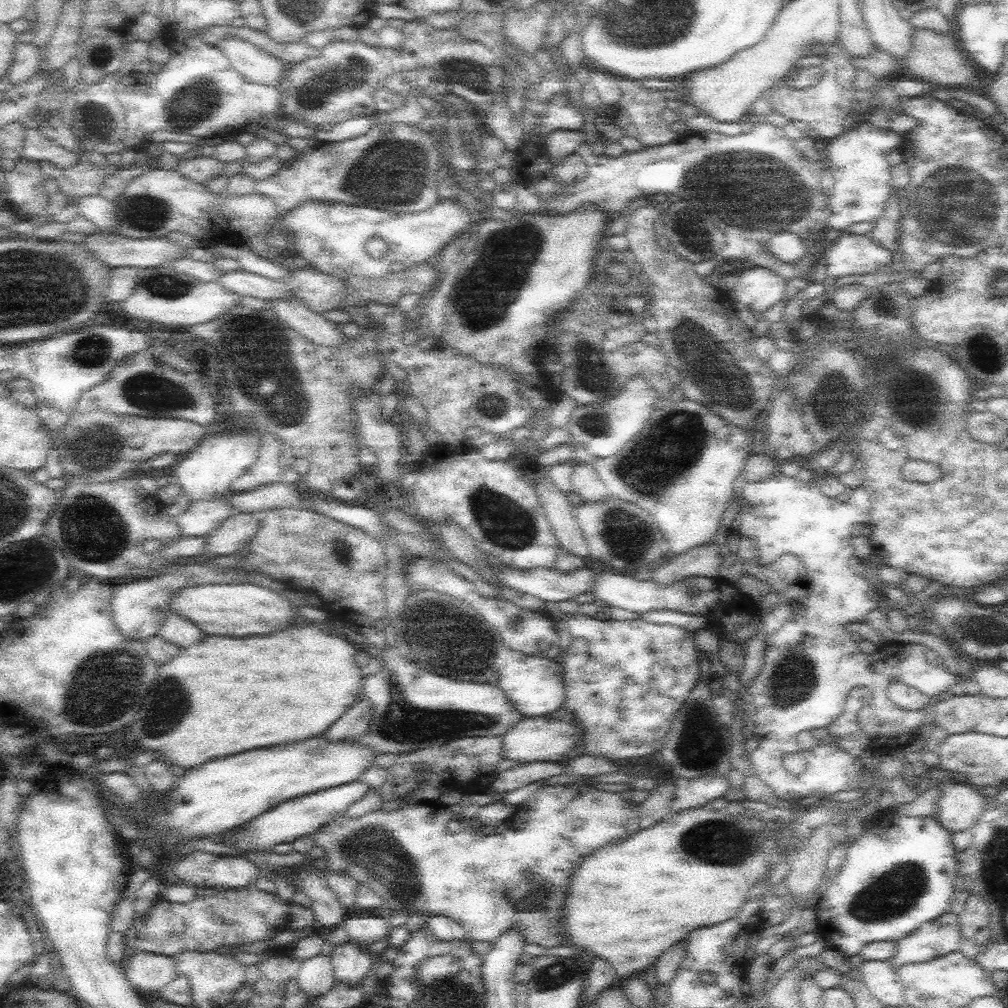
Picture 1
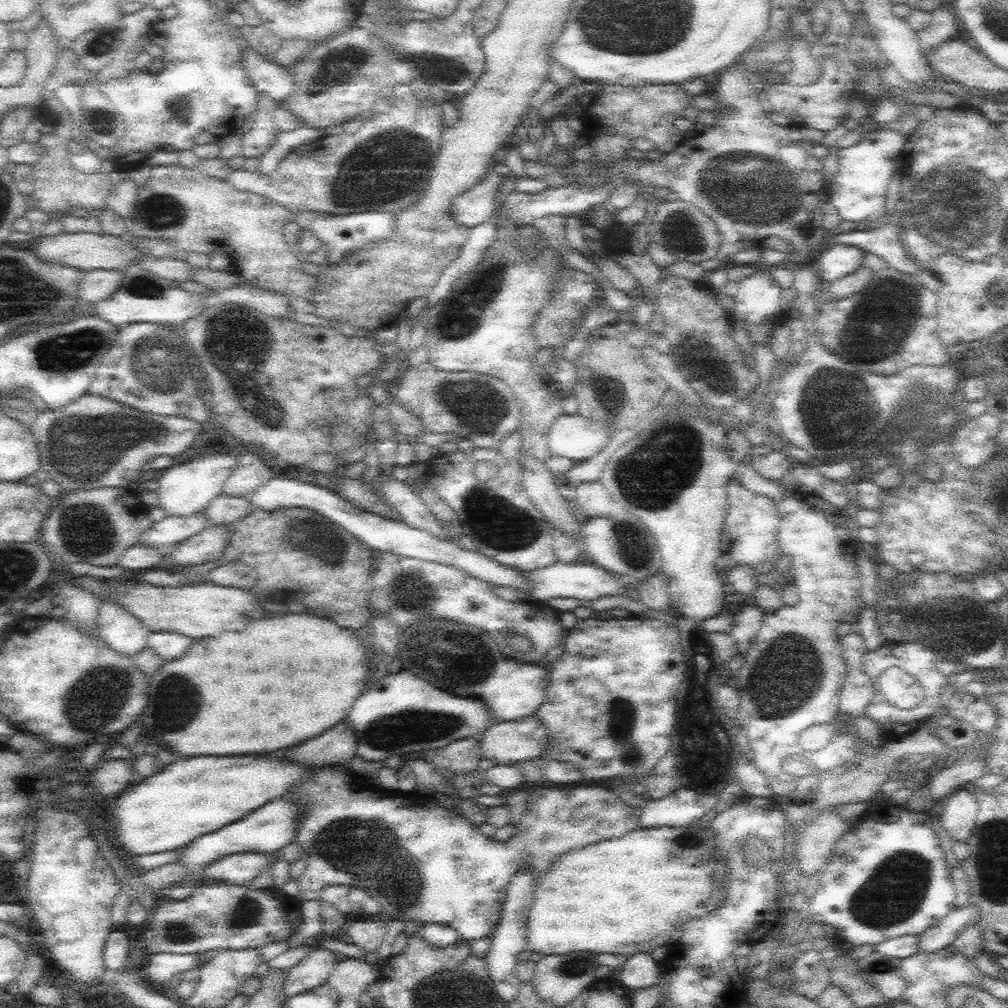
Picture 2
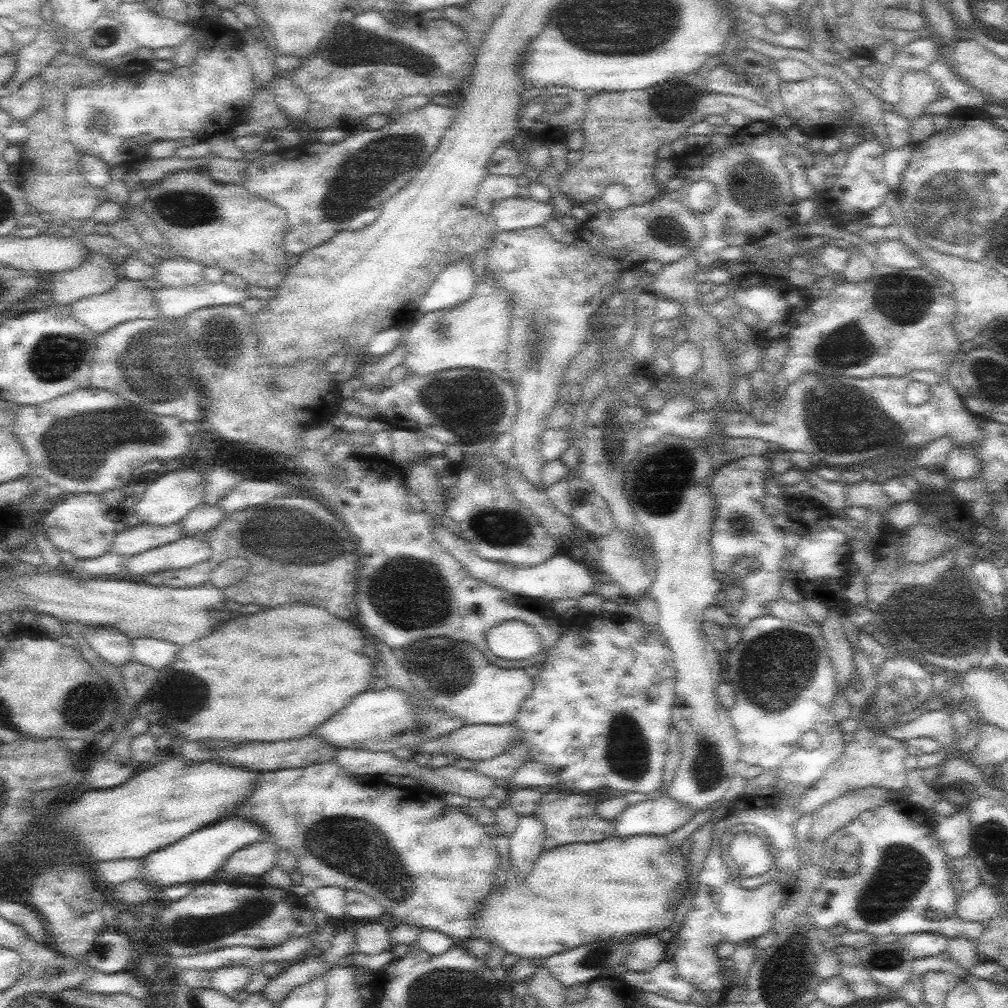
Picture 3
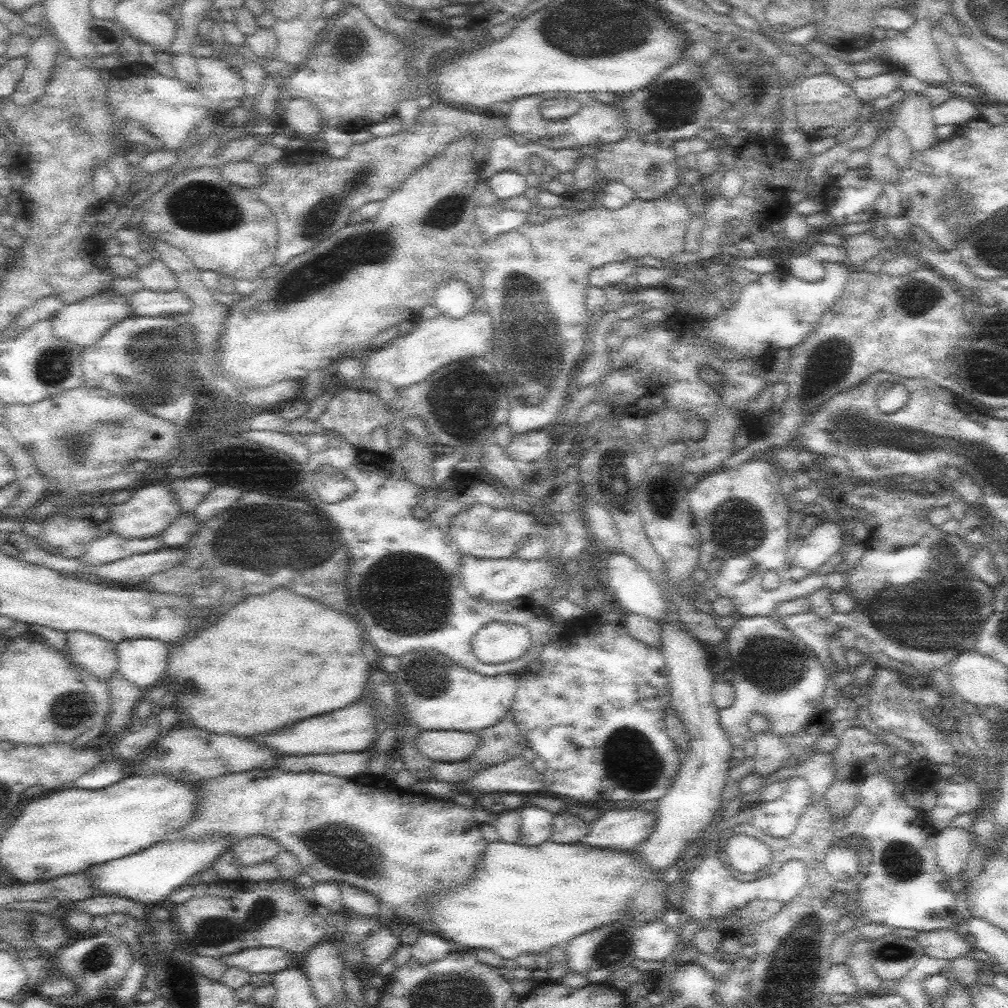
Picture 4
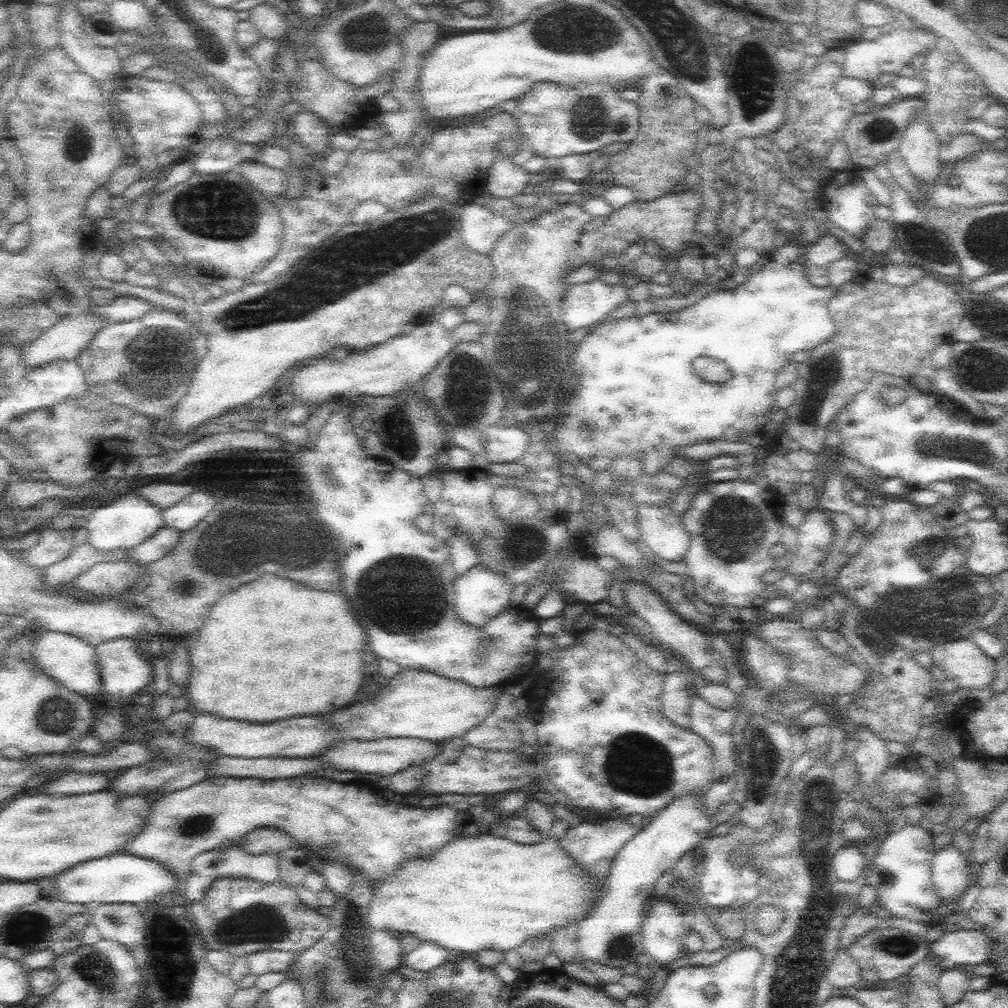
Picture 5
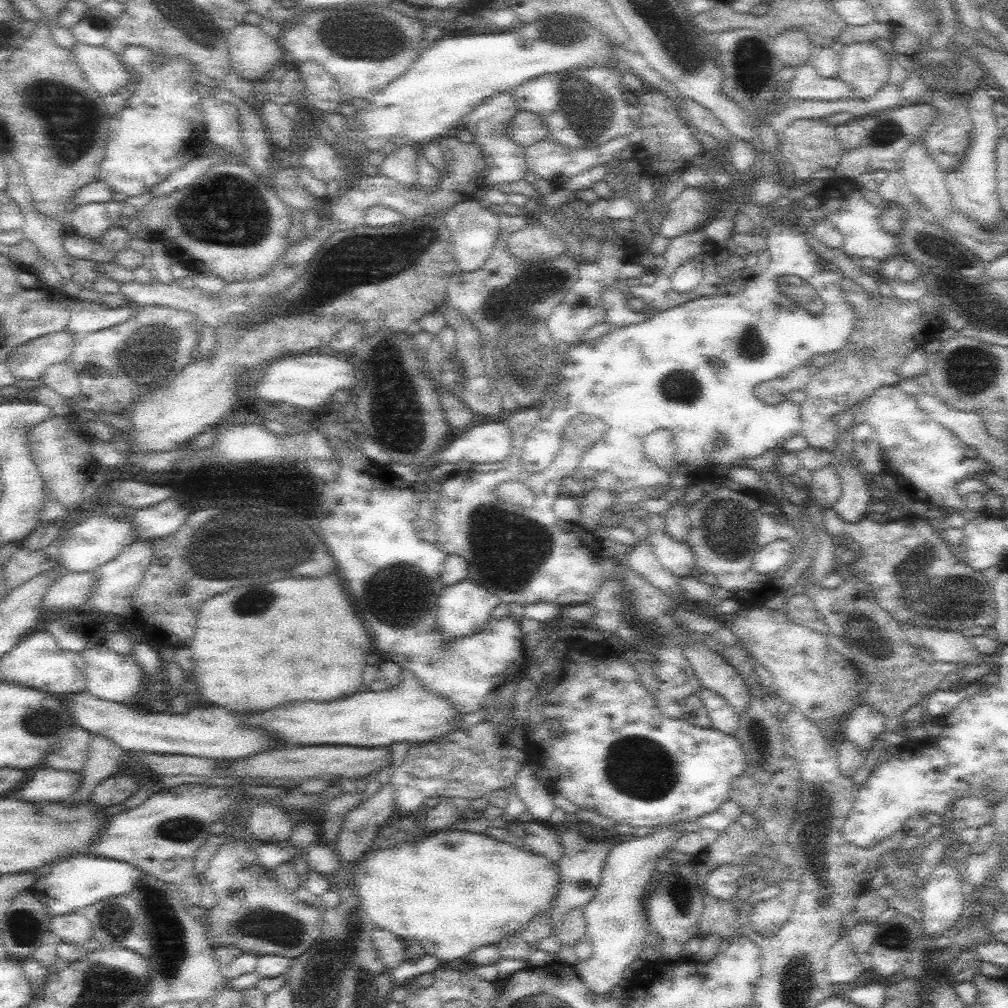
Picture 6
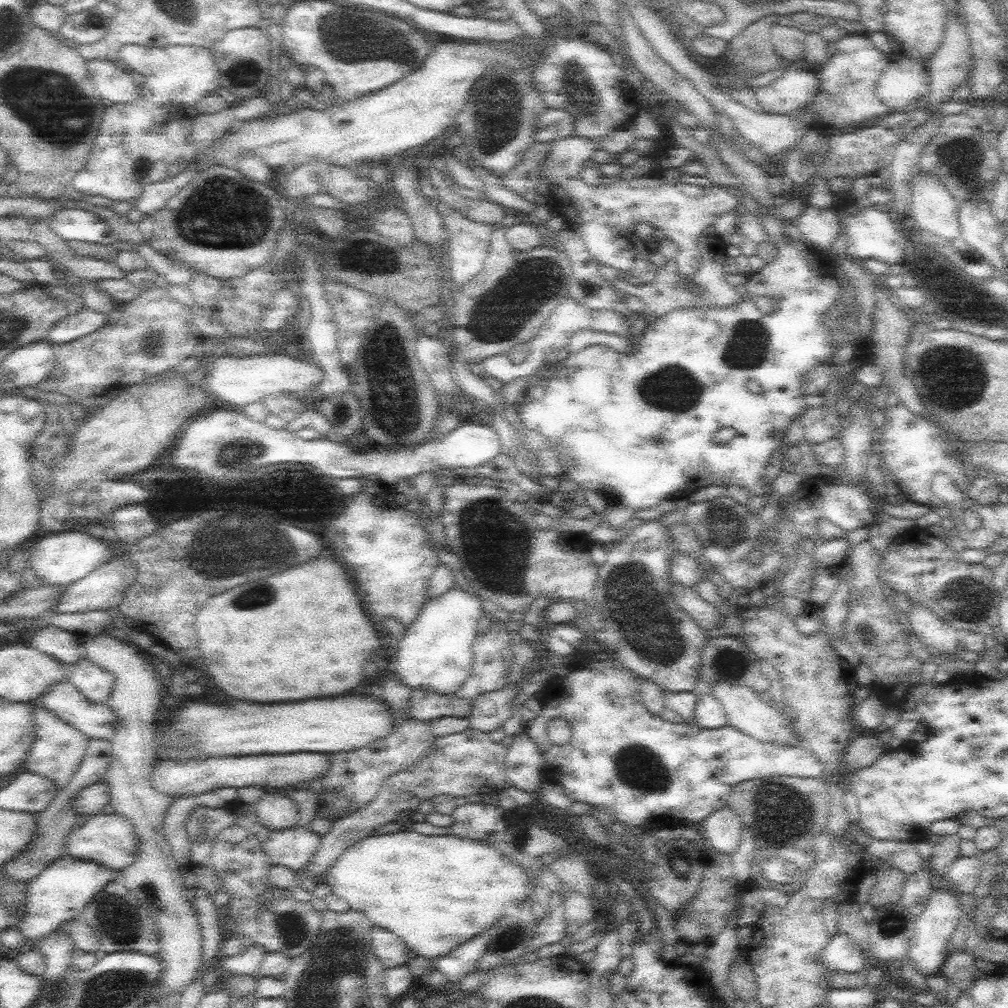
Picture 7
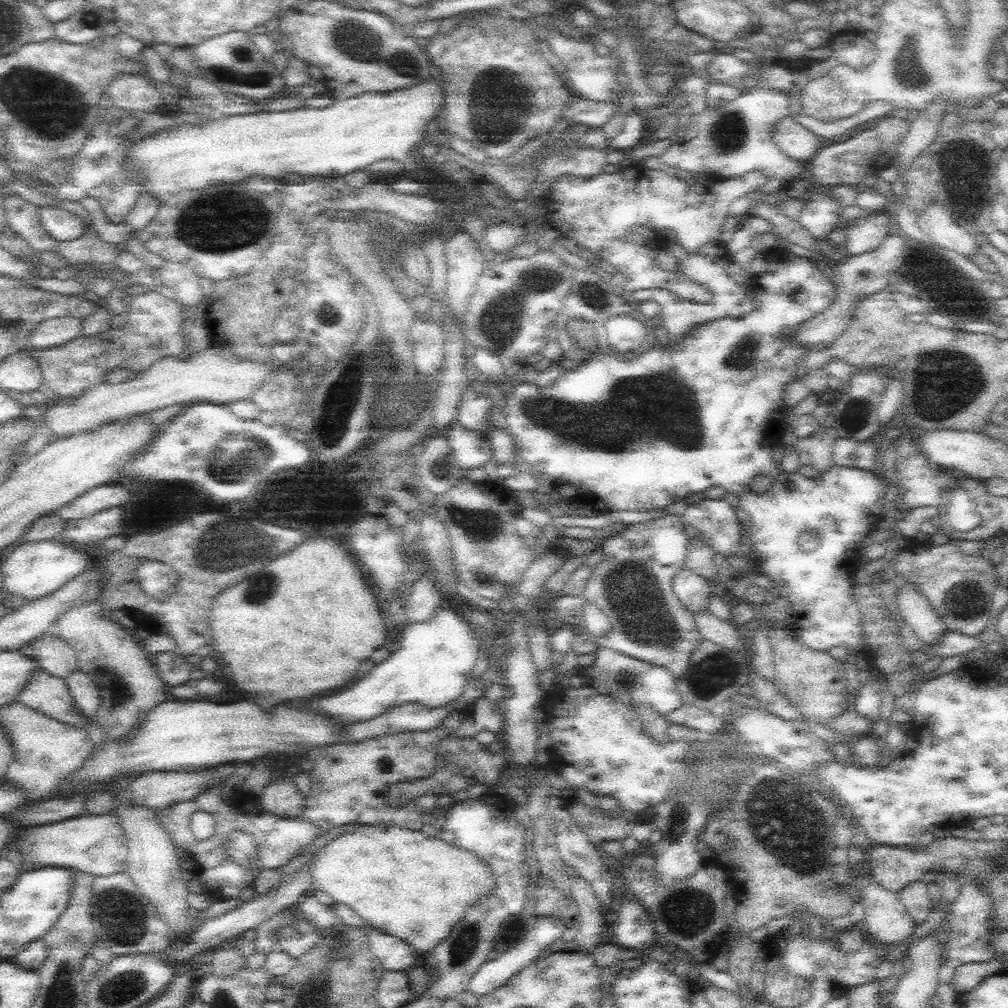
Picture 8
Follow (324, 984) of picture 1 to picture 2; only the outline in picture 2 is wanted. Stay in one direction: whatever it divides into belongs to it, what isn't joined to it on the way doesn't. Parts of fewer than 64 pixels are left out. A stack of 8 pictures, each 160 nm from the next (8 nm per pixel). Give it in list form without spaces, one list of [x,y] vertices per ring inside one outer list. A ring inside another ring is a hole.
[[[321,946],[313,947],[300,964],[287,972],[286,981],[282,985],[285,997],[289,999],[327,984],[339,960],[337,952]]]

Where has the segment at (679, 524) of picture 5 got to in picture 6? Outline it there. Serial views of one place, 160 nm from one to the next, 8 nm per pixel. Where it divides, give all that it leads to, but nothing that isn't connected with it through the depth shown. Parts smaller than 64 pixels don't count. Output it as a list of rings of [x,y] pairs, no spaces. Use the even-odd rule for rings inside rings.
[[[648,515],[644,520],[648,526],[647,541],[653,546],[658,560],[676,576],[688,576],[696,573],[696,555],[694,549],[686,542],[674,540],[665,529],[665,516]]]

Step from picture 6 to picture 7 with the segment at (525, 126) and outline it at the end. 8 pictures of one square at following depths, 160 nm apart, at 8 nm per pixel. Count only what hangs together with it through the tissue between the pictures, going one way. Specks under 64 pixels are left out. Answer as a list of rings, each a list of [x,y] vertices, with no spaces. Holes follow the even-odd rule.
[[[548,109],[537,120],[535,142],[553,142],[572,135],[575,116],[563,110]]]

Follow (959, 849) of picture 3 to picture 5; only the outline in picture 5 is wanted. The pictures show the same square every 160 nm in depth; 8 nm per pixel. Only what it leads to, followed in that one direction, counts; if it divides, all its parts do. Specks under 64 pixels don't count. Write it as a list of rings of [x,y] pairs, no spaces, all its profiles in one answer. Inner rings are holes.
[[[946,846],[933,858],[932,880],[936,892],[941,896],[941,904],[952,902],[964,896],[973,884],[967,857],[954,846]]]

